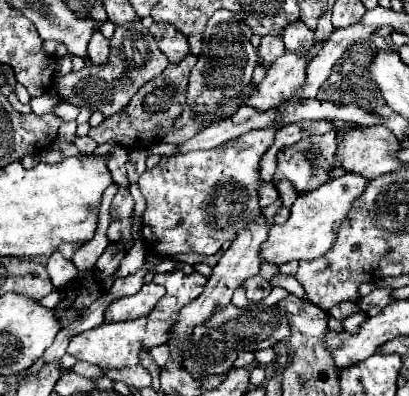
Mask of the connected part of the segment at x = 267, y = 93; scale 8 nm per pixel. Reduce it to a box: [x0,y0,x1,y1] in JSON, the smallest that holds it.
[248,52,310,110]

